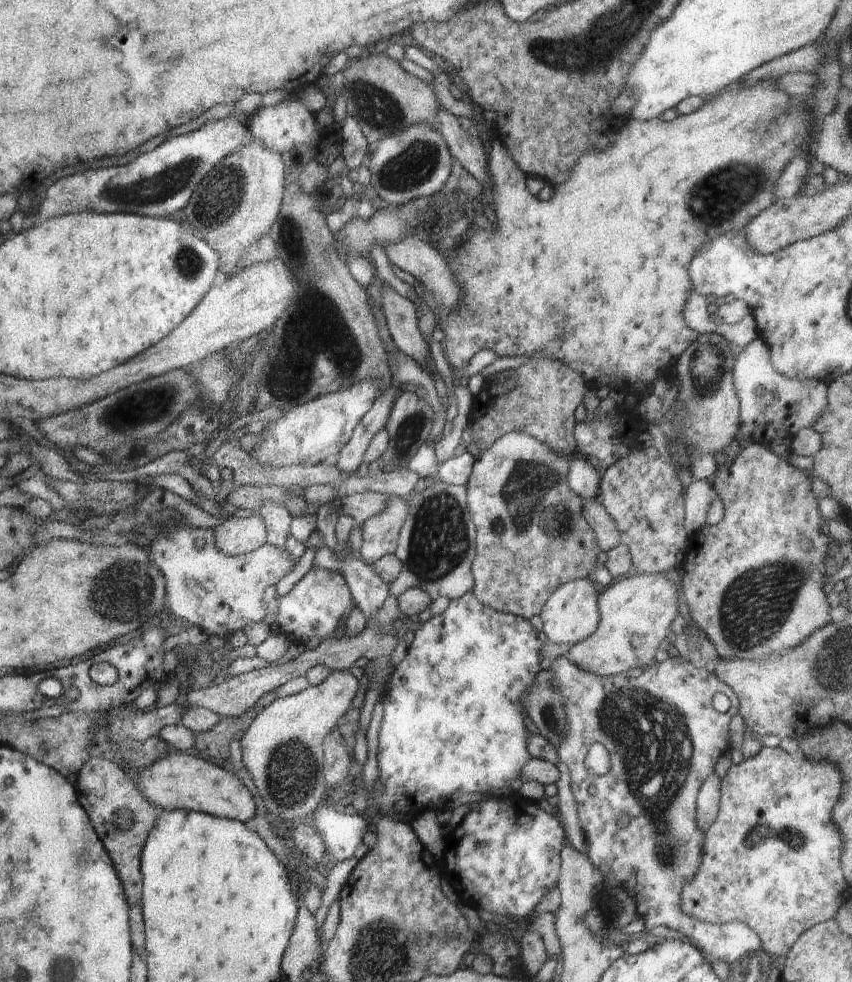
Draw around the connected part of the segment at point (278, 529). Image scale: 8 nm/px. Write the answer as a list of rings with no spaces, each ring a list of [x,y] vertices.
[[[268,501],[259,508],[258,513],[265,520],[267,542],[275,547],[285,549],[285,540],[286,536],[289,535],[291,523],[291,513],[288,511],[287,506]]]

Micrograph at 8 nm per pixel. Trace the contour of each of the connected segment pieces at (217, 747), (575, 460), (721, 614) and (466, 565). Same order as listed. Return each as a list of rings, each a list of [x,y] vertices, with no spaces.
[[[273,691],[266,693],[252,708],[249,708],[242,716],[227,717],[221,715],[218,724],[205,733],[195,734],[195,746],[203,754],[214,758],[227,758],[229,756],[229,744],[232,740],[240,740],[251,722],[257,717],[263,706],[269,705],[276,694]]]
[[[577,454],[570,457],[569,485],[584,501],[592,499],[600,501],[599,482],[601,476],[598,469],[588,463],[585,457]]]
[[[758,443],[737,445],[723,460],[722,466],[714,475],[715,477],[710,479],[711,485],[716,489],[724,504],[725,514],[718,524],[713,526],[704,524],[693,535],[689,535],[686,562],[684,567],[680,569],[684,601],[694,622],[700,630],[707,634],[716,647],[720,658],[754,660],[772,657],[773,661],[774,657],[783,657],[790,649],[802,644],[816,629],[821,629],[824,625],[832,622],[829,615],[831,607],[826,601],[827,594],[824,593],[822,584],[824,584],[824,558],[826,558],[826,554],[831,554],[834,543],[831,535],[820,531],[820,522],[823,518],[818,509],[818,499],[812,491],[812,479],[791,465],[786,458],[774,454],[769,447]]]
[[[434,480],[431,486],[426,487],[420,484],[405,497],[408,508],[407,515],[399,532],[394,552],[400,559],[401,571],[398,578],[389,584],[388,594],[397,598],[400,593],[414,587],[427,592],[432,601],[440,596],[446,596],[451,601],[470,592],[475,587],[471,566],[477,553],[477,530],[467,505],[467,486],[451,485]]]

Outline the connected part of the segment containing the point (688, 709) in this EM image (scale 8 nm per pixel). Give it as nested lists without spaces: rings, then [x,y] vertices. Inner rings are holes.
[[[684,656],[682,657],[669,657],[664,662],[656,663],[654,666],[644,668],[643,673],[636,677],[626,677],[624,675],[610,675],[610,676],[600,676],[590,671],[579,668],[577,664],[573,662],[568,657],[558,657],[550,668],[553,674],[553,687],[559,690],[559,693],[563,696],[564,706],[565,706],[565,719],[567,720],[567,734],[563,737],[561,745],[557,748],[559,760],[566,764],[569,775],[571,776],[571,789],[577,804],[577,813],[579,818],[580,826],[582,827],[584,834],[584,842],[587,844],[587,855],[599,870],[609,877],[612,876],[617,882],[617,886],[624,886],[626,884],[626,879],[624,874],[630,874],[630,870],[634,868],[638,872],[636,876],[636,884],[630,884],[634,889],[635,907],[638,917],[644,918],[645,928],[653,929],[656,926],[666,926],[666,928],[673,928],[686,936],[691,938],[691,943],[698,947],[700,952],[705,956],[706,960],[713,966],[713,962],[717,960],[726,961],[728,964],[732,963],[734,960],[742,959],[745,954],[750,954],[750,952],[756,952],[761,948],[761,940],[759,936],[745,924],[738,921],[730,921],[729,923],[715,924],[699,921],[697,918],[688,917],[681,911],[681,888],[684,883],[691,881],[693,876],[696,874],[700,863],[702,862],[702,857],[704,853],[704,842],[703,842],[703,832],[698,828],[697,823],[697,796],[699,790],[701,789],[703,780],[709,775],[714,773],[714,768],[716,768],[716,763],[718,758],[722,756],[726,751],[730,750],[729,746],[729,724],[732,717],[739,712],[739,698],[737,694],[726,684],[720,682],[716,678],[716,675],[711,671],[710,667],[697,667],[694,666],[690,661],[688,661]],[[717,692],[726,694],[731,702],[730,709],[725,713],[720,713],[716,711],[716,708],[712,705],[712,698]],[[594,743],[600,743],[606,750],[608,750],[610,759],[610,770],[602,776],[591,773],[585,765],[585,758],[588,754],[588,749]],[[623,815],[629,816],[629,821],[627,826],[621,823],[621,817]],[[634,858],[634,862],[640,862],[642,866],[636,868],[636,864],[632,866],[630,860]]]

